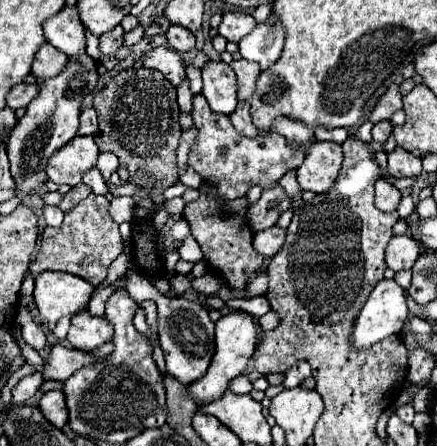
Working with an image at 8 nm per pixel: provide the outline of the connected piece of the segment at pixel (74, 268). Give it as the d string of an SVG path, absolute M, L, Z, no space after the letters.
M90 194L78 206L70 208L64 214L64 222L58 228L45 228L42 232L42 244L40 250L30 264L30 274L36 276L46 270L58 270L68 272L74 276L84 278L92 286L98 286L106 278L108 266L122 254L124 242L118 232L118 224L108 214L110 202L106 196Z

